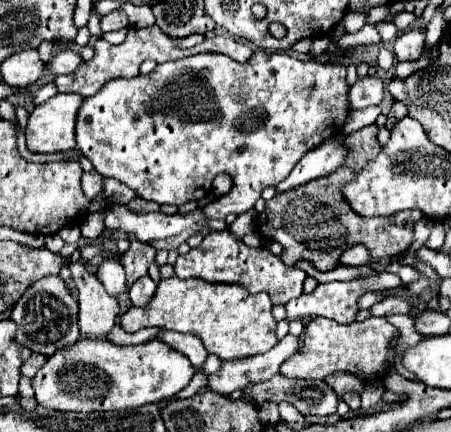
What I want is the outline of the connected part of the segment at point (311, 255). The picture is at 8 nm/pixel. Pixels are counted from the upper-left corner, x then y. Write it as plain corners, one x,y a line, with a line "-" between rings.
377,125
363,127
361,131
345,135
343,139
345,147
349,147
349,159
345,167
337,169
325,179
315,179
315,183
305,183
293,191
277,193
271,201
267,201
265,211
257,217
255,231
265,239
279,241
285,247
281,259
287,265
309,261
317,271
331,271
339,265
339,255
355,243
365,245
375,261
385,257
399,257
413,243
413,225
421,219
421,211
411,209
391,217
361,217
341,195
343,185
349,183
381,151
377,141

